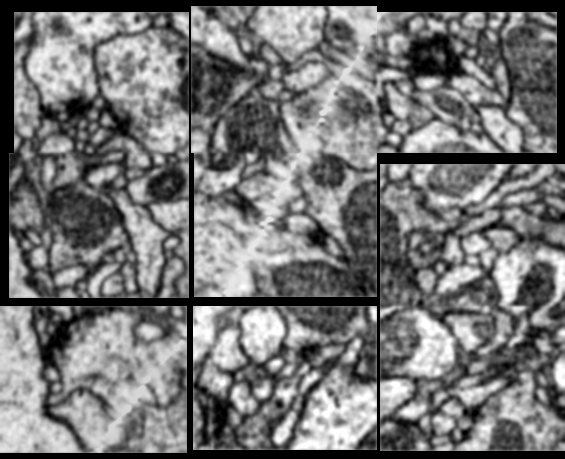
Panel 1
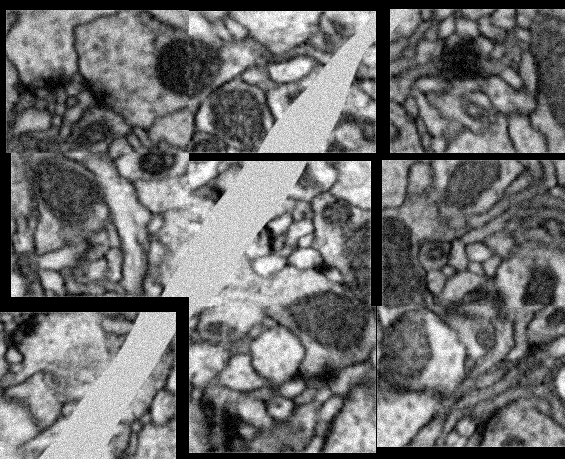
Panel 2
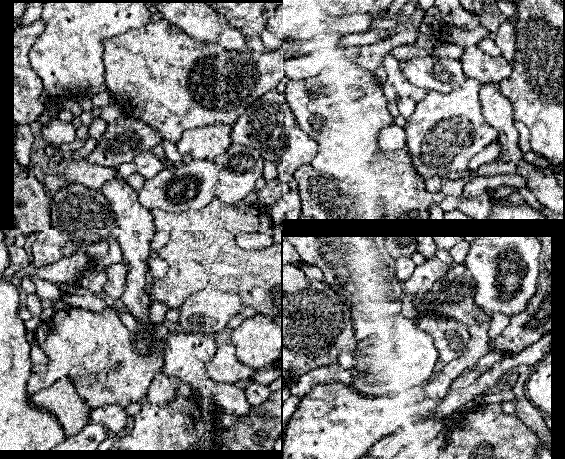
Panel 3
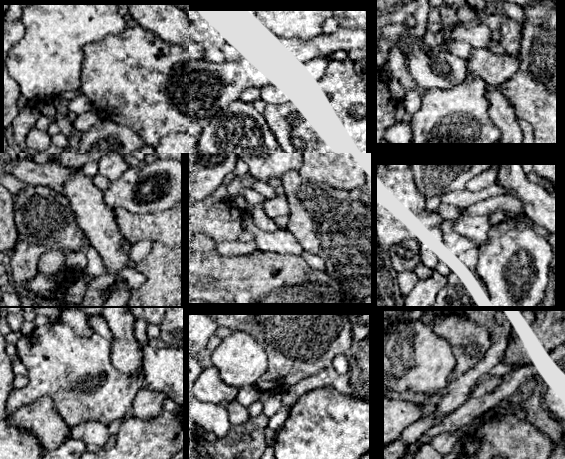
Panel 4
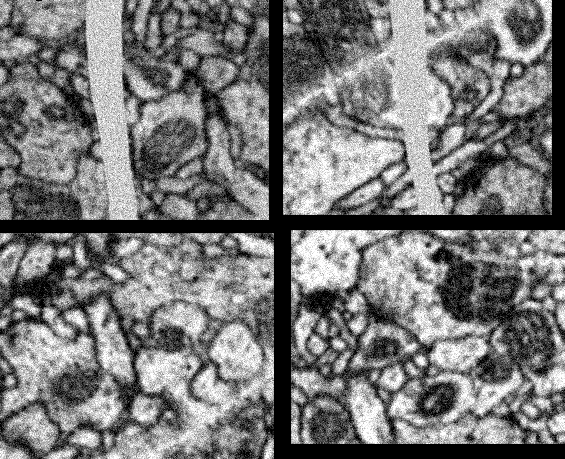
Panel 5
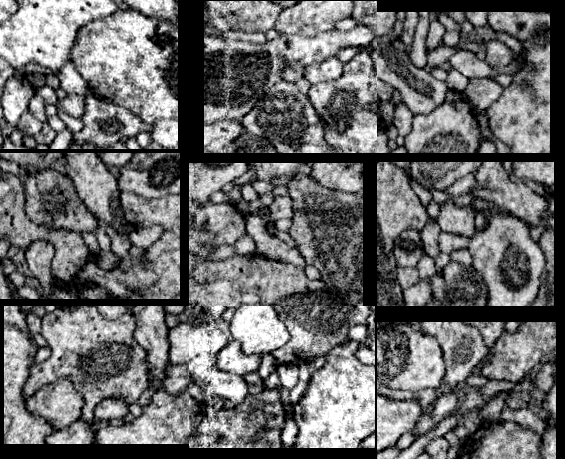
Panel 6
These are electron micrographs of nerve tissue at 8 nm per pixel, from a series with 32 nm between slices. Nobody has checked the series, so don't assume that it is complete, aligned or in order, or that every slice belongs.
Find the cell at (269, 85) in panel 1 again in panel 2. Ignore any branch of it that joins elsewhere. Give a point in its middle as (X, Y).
(255, 76)

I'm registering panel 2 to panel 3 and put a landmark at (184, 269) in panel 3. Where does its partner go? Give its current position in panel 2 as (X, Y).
(176, 250)

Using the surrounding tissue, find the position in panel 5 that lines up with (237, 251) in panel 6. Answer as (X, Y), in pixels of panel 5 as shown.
(220, 250)

